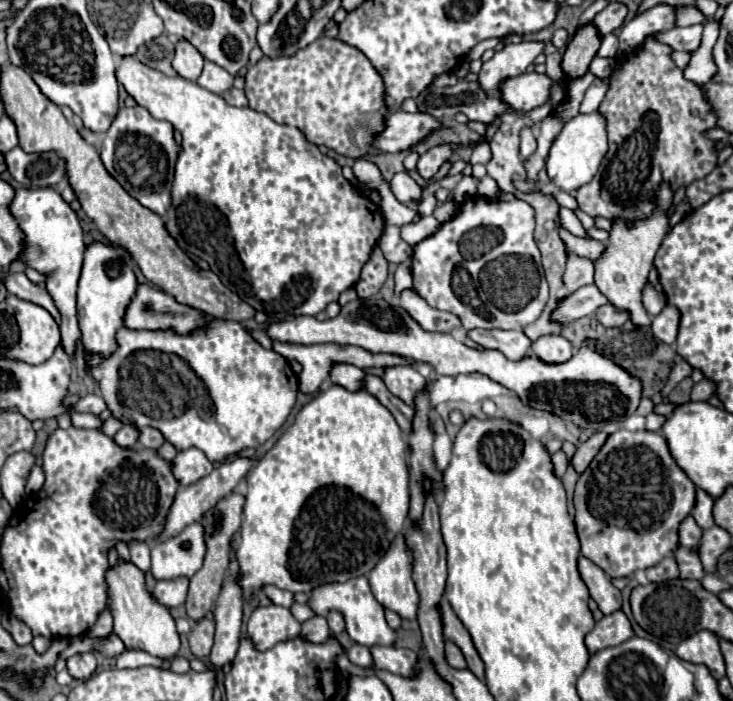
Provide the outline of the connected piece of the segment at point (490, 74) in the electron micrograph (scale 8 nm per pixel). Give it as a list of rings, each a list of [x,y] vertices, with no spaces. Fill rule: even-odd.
[[[522,41],[518,45],[504,45],[496,51],[490,61],[486,61],[478,73],[478,83],[490,95],[498,93],[498,83],[506,77],[516,77],[526,71],[530,63],[544,51],[542,41]]]

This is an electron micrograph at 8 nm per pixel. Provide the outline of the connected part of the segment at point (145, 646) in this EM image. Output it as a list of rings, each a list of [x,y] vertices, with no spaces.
[[[118,557],[114,565],[106,571],[108,585],[108,609],[114,617],[114,633],[122,639],[122,643],[130,649],[148,651],[160,659],[172,659],[178,653],[180,637],[176,631],[174,617],[168,607],[156,601],[156,597],[146,589],[146,575],[132,561],[124,561]]]

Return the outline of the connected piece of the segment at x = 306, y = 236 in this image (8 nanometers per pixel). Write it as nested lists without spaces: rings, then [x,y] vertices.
[[[130,55],[120,57],[120,63],[116,67],[116,79],[140,107],[148,109],[150,115],[156,119],[170,121],[172,127],[178,129],[182,135],[182,145],[180,145],[180,153],[178,153],[176,167],[174,167],[174,183],[172,183],[172,191],[170,191],[172,193],[172,205],[168,207],[166,215],[162,217],[166,231],[172,235],[172,239],[178,243],[178,247],[182,251],[186,251],[190,257],[198,257],[198,259],[206,261],[210,265],[210,269],[220,277],[220,281],[232,293],[236,293],[240,299],[244,299],[256,311],[266,313],[270,321],[284,321],[284,319],[292,319],[292,317],[300,317],[300,315],[318,315],[320,311],[324,311],[324,307],[328,303],[338,301],[338,295],[342,291],[354,287],[354,283],[360,277],[362,265],[368,261],[372,247],[380,239],[380,233],[384,227],[382,211],[358,187],[354,187],[350,181],[346,181],[342,175],[342,167],[332,157],[322,155],[318,151],[318,147],[312,145],[298,127],[280,125],[280,123],[272,121],[268,115],[258,113],[250,107],[228,105],[220,95],[210,93],[210,91],[202,89],[200,85],[196,85],[188,79],[182,79],[178,75],[166,77],[164,73],[160,73],[152,67],[146,67],[144,63],[140,63],[138,59],[134,59]]]

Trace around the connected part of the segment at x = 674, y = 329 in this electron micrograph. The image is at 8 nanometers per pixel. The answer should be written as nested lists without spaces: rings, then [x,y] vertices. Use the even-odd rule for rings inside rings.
[[[666,305],[662,309],[662,313],[652,319],[654,337],[668,343],[668,345],[674,345],[676,335],[678,335],[678,327],[680,327],[680,311],[674,305]]]

